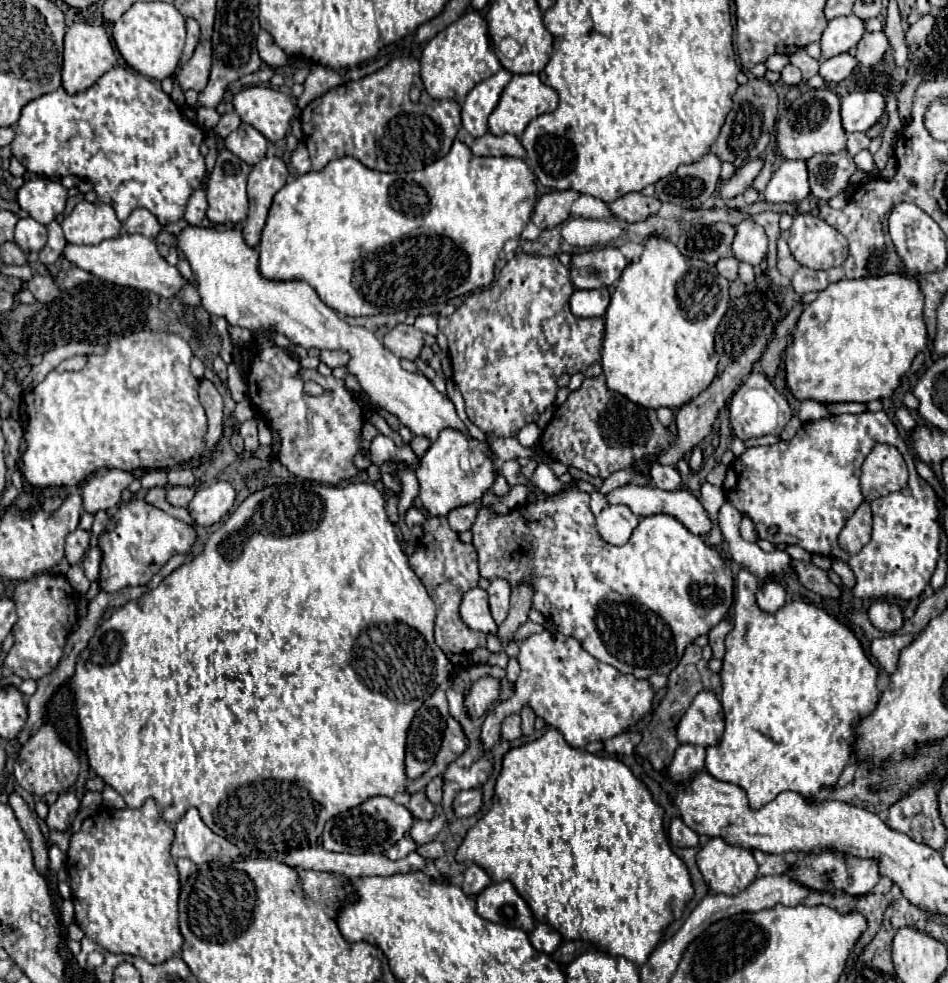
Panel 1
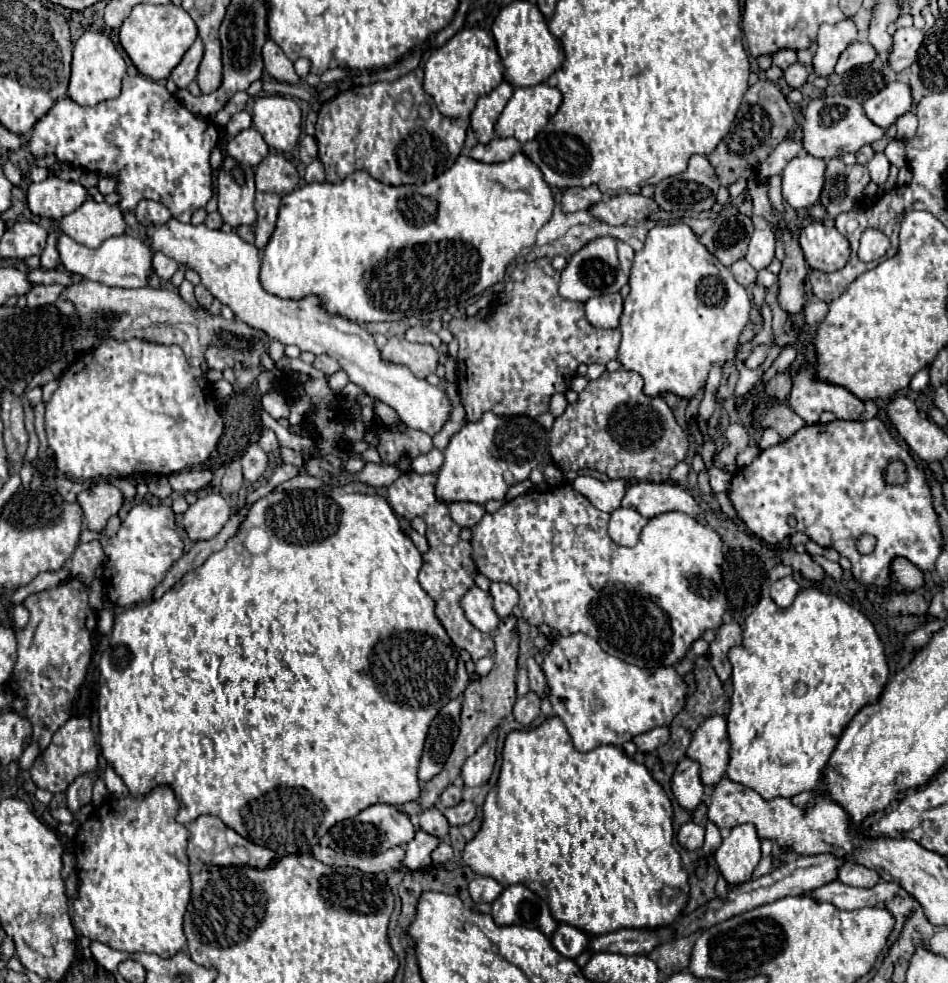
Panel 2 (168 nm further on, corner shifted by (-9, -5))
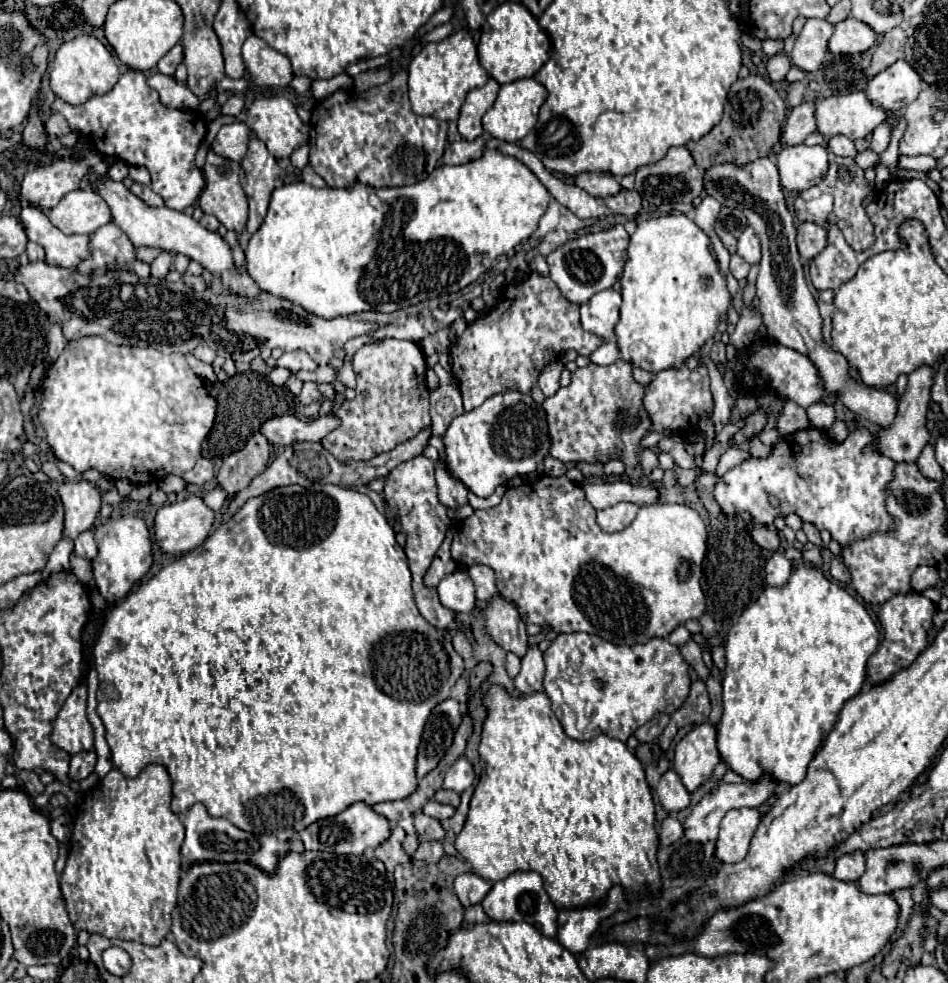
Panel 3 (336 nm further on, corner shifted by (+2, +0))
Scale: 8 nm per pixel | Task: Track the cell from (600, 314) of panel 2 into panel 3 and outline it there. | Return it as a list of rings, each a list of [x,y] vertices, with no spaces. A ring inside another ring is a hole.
[[[603,290],[595,294],[587,304],[581,304],[581,326],[603,338],[613,338],[613,328],[619,322],[621,294],[615,290]]]

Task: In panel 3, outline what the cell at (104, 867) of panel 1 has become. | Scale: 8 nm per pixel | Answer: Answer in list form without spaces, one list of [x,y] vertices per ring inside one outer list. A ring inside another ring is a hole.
[[[149,764],[135,778],[125,778],[113,768],[99,784],[85,794],[81,812],[77,814],[71,850],[61,874],[61,892],[67,912],[77,930],[101,934],[107,938],[135,940],[147,946],[159,944],[171,928],[171,910],[177,900],[181,876],[179,848],[185,838],[185,826],[171,812],[171,778],[161,764]]]

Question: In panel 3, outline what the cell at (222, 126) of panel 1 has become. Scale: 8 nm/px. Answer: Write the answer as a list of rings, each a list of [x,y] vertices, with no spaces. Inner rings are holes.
[[[231,94],[229,100],[227,100],[227,104],[221,108],[221,112],[225,116],[239,116],[241,110],[243,110],[243,98],[237,96],[237,94]]]

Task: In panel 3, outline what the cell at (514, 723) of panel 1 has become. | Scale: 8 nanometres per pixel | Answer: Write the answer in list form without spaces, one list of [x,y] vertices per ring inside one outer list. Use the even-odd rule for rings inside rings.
[[[529,646],[527,654],[521,658],[521,672],[515,678],[515,688],[521,694],[531,694],[543,690],[543,676],[545,676],[545,662],[543,652],[539,646]]]

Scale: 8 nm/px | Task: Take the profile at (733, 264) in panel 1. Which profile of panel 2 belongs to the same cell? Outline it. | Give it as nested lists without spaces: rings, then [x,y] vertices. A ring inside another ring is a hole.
[[[740,259],[736,261],[732,267],[730,267],[734,279],[742,285],[742,287],[750,287],[756,283],[756,269],[746,261],[746,259]]]

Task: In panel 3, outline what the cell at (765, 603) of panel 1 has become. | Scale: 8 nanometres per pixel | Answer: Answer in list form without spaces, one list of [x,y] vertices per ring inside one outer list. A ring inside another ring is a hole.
[[[773,552],[773,556],[767,560],[765,566],[765,580],[769,586],[783,586],[789,576],[791,576],[791,562],[781,554],[781,552]]]

